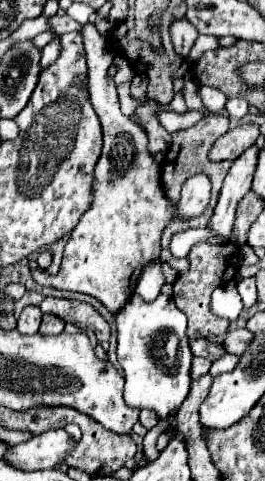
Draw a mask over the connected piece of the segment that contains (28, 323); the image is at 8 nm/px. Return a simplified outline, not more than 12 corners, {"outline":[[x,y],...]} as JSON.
{"outline":[[27,306],[17,330],[23,336],[33,336],[41,326],[41,308]]}

